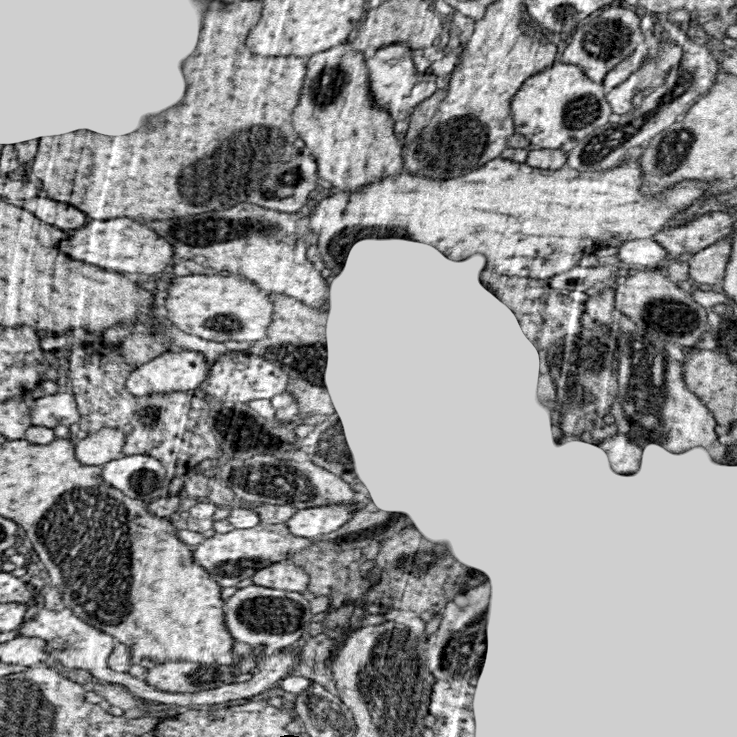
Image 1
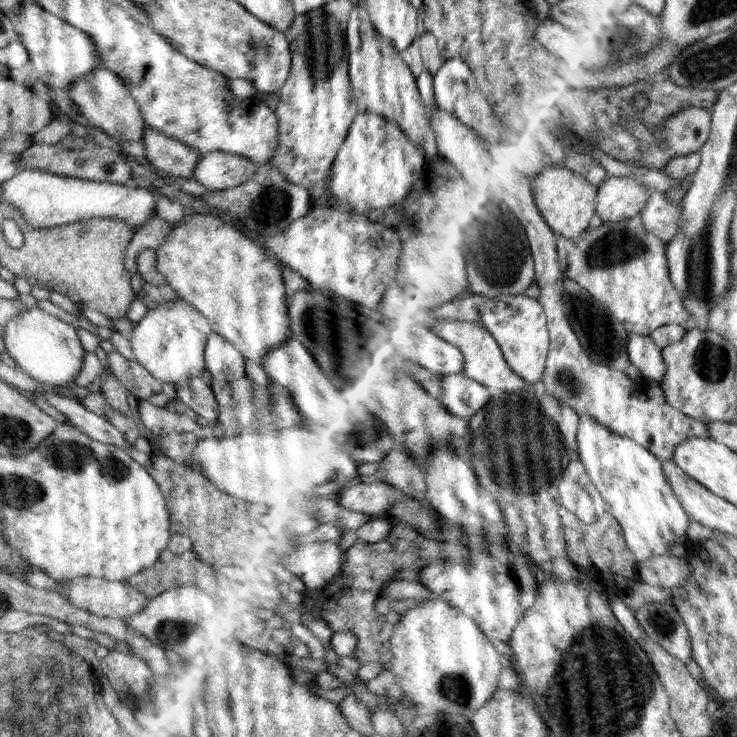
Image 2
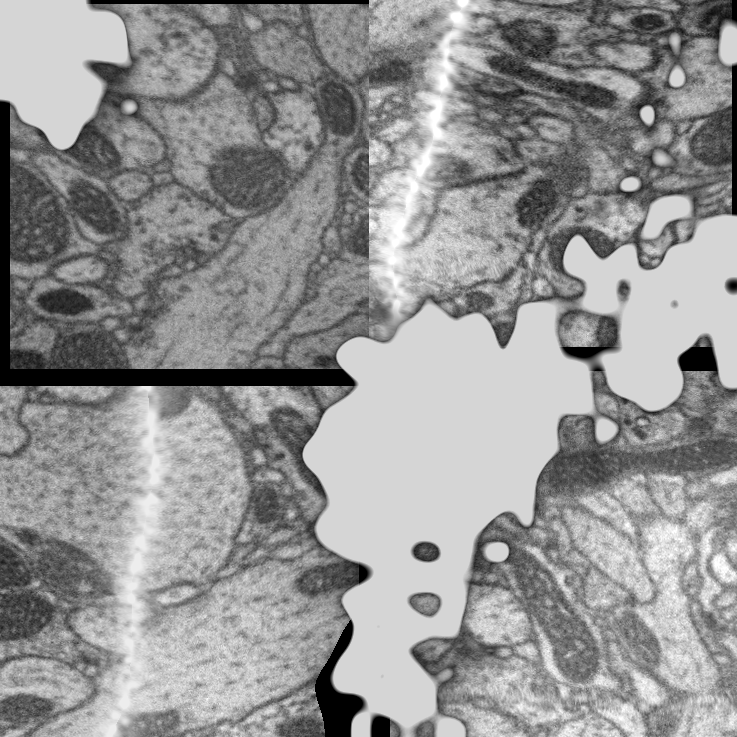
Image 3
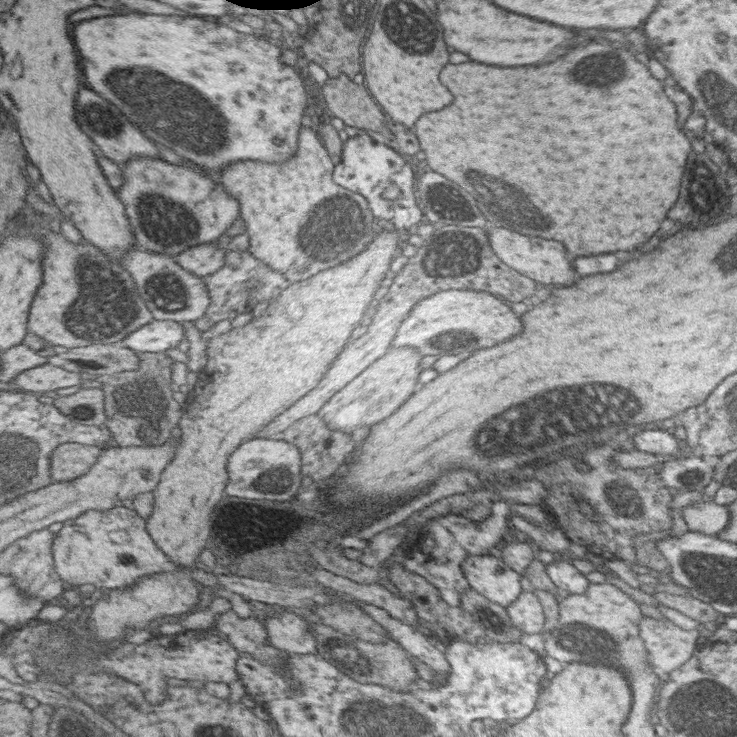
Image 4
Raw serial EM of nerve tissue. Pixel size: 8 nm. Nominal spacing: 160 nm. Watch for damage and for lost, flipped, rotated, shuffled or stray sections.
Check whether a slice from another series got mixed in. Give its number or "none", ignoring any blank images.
2

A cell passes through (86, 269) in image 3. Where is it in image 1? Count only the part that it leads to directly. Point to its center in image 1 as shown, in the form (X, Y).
(646, 253)

